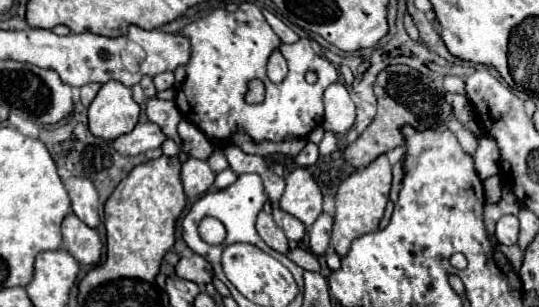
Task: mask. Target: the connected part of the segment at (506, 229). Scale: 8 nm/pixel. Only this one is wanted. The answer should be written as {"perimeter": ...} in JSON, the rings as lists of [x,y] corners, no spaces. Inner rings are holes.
{"perimeter":[[[501,216],[501,220],[497,222],[497,230],[495,230],[497,242],[499,244],[517,244],[517,236],[519,236],[519,220],[517,216]]]}

